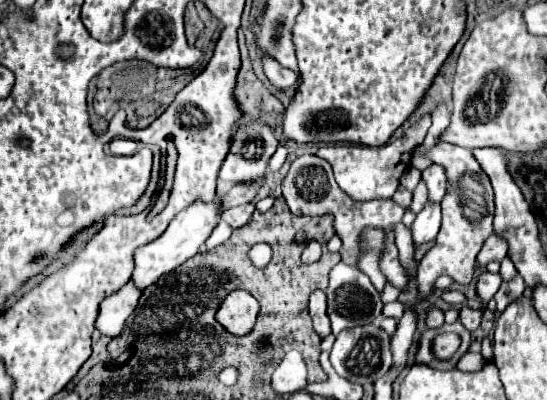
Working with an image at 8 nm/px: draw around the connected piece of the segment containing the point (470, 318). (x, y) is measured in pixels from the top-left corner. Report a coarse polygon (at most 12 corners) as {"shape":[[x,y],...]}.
{"shape":[[468,305],[460,307],[460,323],[476,331],[482,323],[482,311]]}

